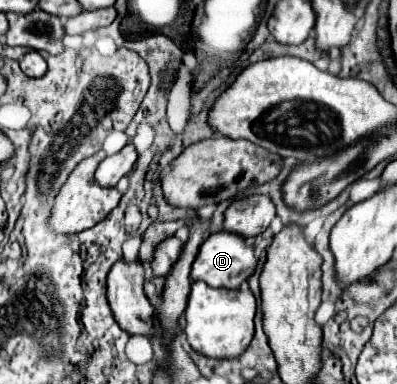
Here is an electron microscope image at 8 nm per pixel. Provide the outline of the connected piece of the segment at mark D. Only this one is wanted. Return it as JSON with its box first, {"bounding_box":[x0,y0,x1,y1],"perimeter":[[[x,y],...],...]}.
{"bounding_box":[191,232,257,290],"perimeter":[[[217,232],[217,234],[209,234],[207,240],[201,244],[199,254],[191,266],[191,280],[201,280],[213,288],[227,288],[227,290],[235,290],[239,288],[239,284],[243,280],[247,280],[257,266],[257,258],[253,252],[253,246],[247,246],[245,238],[241,238],[239,234],[231,234],[231,232]]]}

